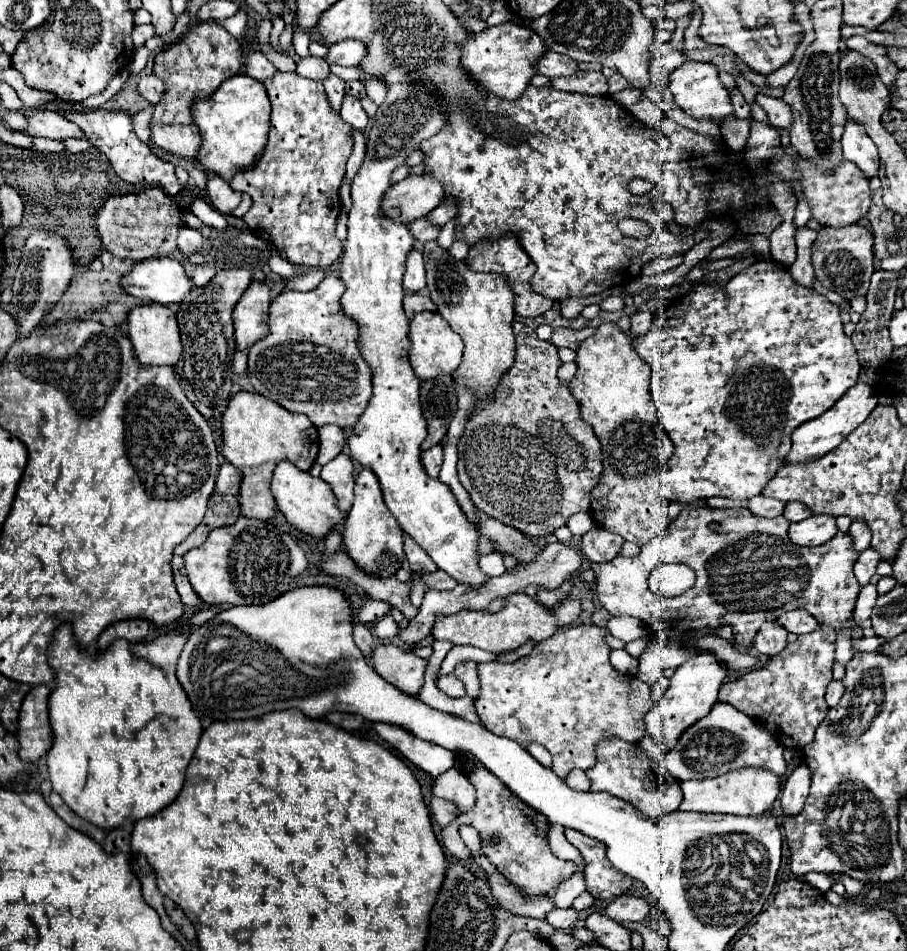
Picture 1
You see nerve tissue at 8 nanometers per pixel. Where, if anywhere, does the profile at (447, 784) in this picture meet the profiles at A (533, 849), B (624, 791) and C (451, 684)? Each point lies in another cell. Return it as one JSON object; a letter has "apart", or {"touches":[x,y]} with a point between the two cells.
{"A":{"touches":[474,790]},"B":"apart","C":"apart"}

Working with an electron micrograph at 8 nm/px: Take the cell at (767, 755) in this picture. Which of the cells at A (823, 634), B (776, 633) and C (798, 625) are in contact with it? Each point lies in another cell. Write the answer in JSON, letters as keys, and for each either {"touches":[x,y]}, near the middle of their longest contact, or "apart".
{"A":{"touches":[754,720]},"B":"apart","C":"apart"}

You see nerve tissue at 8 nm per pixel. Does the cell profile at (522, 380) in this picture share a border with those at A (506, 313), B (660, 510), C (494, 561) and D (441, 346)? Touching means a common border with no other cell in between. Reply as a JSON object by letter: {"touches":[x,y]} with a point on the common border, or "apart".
{"A":{"touches":[504,373]},"B":{"touches":[596,438]},"C":"apart","D":"apart"}

